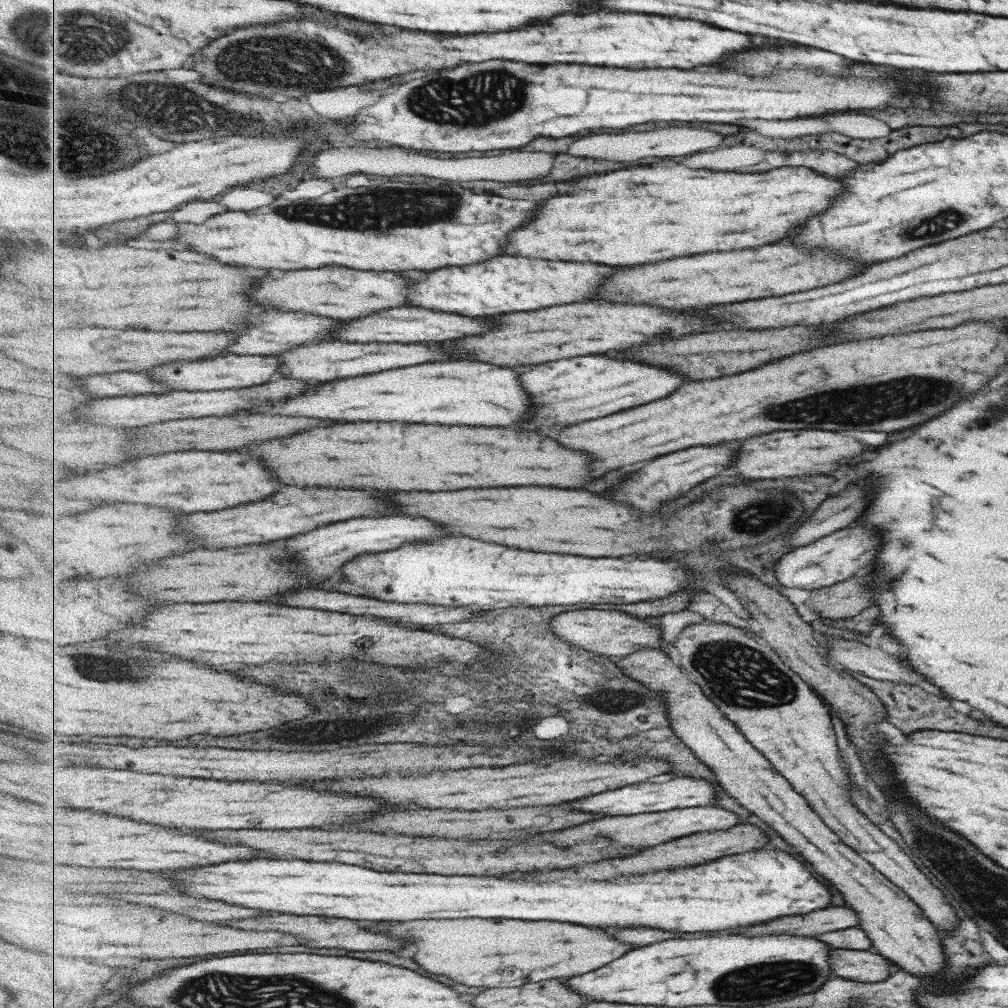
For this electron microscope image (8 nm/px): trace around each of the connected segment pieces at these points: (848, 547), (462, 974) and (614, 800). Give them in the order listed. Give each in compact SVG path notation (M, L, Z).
M849 526L815 540L811 546L789 551L775 565L775 572L779 582L785 587L813 590L843 582L855 574L867 574L871 570L869 566L875 548L879 548L879 542L867 528L859 530L859 526Z
M473 917L472 919L417 920L417 922L415 920L413 922L379 922L367 928L373 932L385 932L385 934L393 934L399 938L411 938L413 942L407 944L405 948L411 948L411 946L417 948L413 954L413 960L421 964L423 968L427 968L429 972L449 976L455 982L465 986L485 986L486 988L515 988L527 982L541 982L541 980L551 980L551 978L571 978L579 974L587 974L587 972L593 972L597 968L611 964L613 960L633 950L629 944L619 942L601 930L591 930L579 924L573 926L567 922L561 924L561 922L535 922L535 920L525 922L525 920Z
M677 778L663 784L633 784L627 788L619 788L615 792L603 792L599 796L587 796L581 800L573 800L571 808L593 812L593 814L605 814L605 816L631 816L631 814L643 814L643 812L665 812L675 808L691 808L709 806L715 802L715 788L711 782L705 780L693 780L693 778Z

